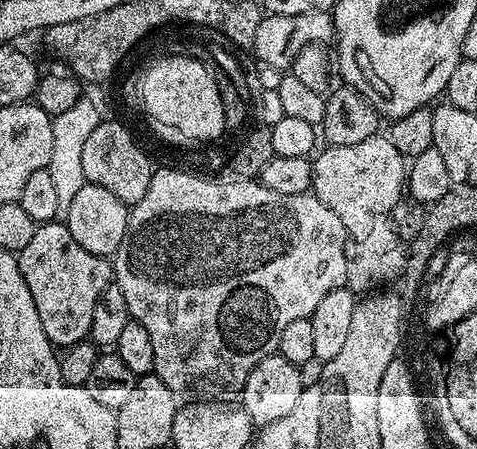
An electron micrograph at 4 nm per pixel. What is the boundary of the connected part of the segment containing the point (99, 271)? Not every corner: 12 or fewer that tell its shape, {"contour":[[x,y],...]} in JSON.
{"contour":[[62,221],[18,251],[41,328],[56,348],[84,341],[113,282],[104,255]]}

